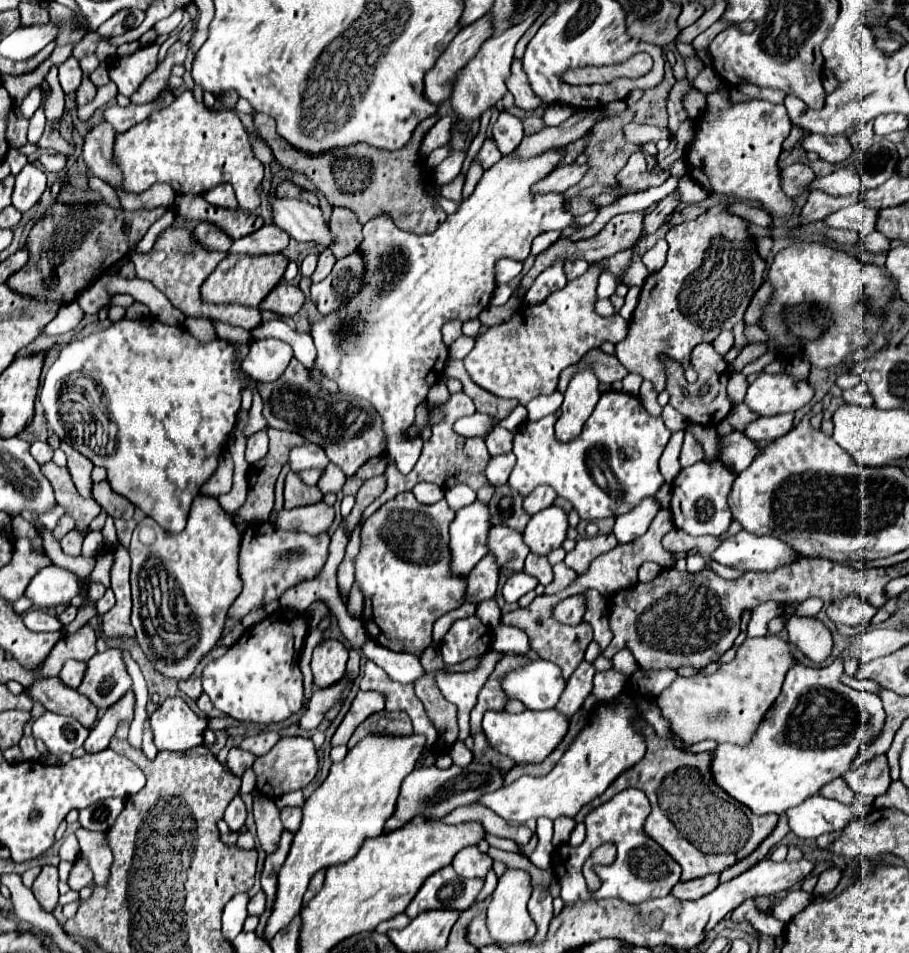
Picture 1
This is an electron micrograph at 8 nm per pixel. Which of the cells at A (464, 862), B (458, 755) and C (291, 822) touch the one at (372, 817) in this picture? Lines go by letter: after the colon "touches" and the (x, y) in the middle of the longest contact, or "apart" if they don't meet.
A: apart
B: apart
C: touches (301, 821)

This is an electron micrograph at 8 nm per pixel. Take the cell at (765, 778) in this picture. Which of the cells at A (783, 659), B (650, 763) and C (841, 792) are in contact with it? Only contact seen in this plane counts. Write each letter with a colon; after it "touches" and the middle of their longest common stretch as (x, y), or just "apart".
A: touches (765, 713)
B: touches (731, 797)
C: touches (828, 782)

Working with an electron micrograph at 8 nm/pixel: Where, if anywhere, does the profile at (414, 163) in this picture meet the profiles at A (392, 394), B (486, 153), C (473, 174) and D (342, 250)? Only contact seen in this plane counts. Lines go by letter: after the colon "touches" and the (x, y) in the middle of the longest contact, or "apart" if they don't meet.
A: touches (401, 228)
B: apart
C: apart
D: touches (352, 211)

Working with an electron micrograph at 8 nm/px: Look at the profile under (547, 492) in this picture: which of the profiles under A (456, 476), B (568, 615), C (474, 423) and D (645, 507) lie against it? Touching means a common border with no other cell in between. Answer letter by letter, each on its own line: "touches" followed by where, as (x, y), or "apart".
A: apart
B: apart
C: apart
D: apart

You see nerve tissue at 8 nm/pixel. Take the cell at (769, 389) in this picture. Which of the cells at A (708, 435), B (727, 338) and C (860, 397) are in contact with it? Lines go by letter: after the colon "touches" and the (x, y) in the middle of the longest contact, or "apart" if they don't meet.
A: apart
B: apart
C: apart

